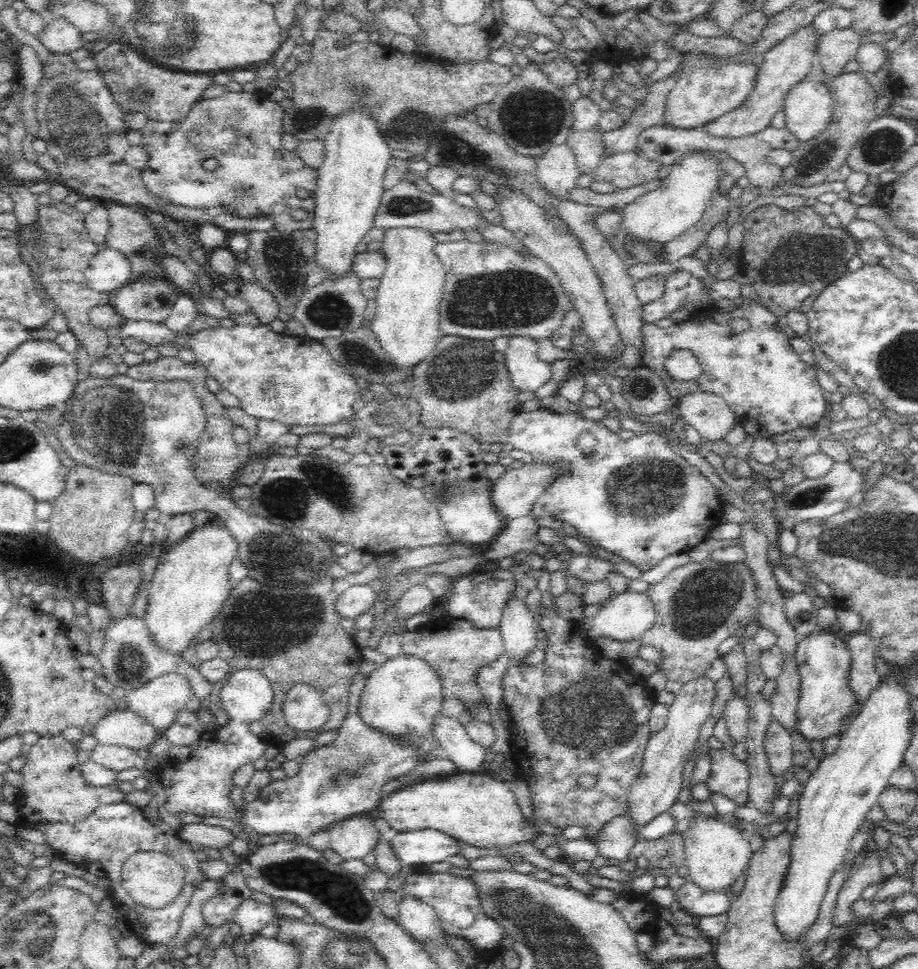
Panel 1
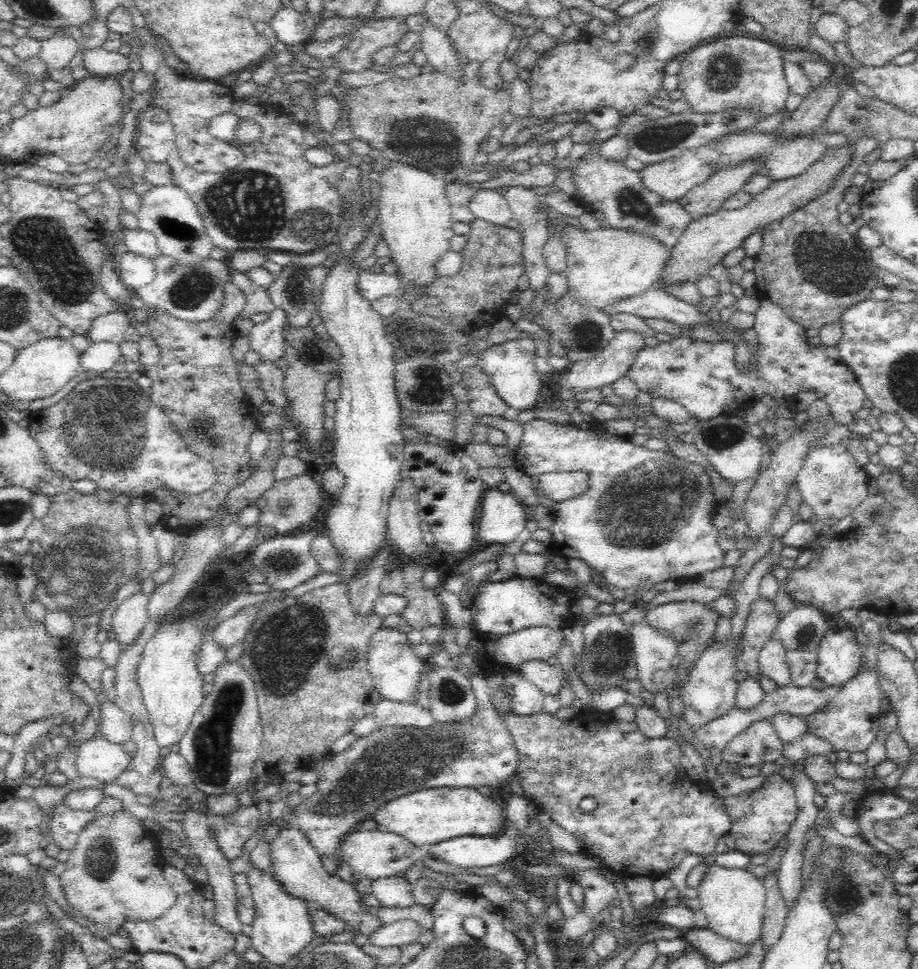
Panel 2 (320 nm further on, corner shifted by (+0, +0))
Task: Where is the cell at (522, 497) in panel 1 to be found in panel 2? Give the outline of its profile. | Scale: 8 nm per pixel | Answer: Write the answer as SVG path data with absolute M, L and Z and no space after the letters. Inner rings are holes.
M491 487L483 495L476 522L475 547L478 549L516 540L527 519L524 507L516 497Z

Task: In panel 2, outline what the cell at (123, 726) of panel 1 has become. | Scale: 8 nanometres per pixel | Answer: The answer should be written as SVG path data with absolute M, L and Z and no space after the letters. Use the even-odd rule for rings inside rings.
M99 736L80 748L76 771L78 777L95 778L109 784L115 782L117 776L128 768L130 762L131 759L123 746L111 744Z

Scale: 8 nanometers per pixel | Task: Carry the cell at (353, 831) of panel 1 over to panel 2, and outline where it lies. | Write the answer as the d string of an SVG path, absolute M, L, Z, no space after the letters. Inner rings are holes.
M378 829L354 830L343 840L340 848L340 861L346 862L354 874L362 874L371 881L400 875L411 866L422 863L427 856L429 855L425 848L410 844L403 836L392 832L380 832Z

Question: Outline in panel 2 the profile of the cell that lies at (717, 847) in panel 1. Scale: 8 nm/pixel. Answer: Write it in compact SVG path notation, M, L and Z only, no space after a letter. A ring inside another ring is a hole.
M712 864L696 892L700 893L701 910L708 925L722 939L751 947L761 938L765 915L765 889L763 881L746 869L727 869Z

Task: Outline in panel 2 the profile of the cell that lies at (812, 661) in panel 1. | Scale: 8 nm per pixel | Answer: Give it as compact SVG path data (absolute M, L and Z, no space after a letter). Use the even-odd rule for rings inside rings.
M834 626L826 632L820 646L818 646L818 678L824 680L828 687L840 688L857 675L864 666L863 652L857 638L857 626L840 628Z

